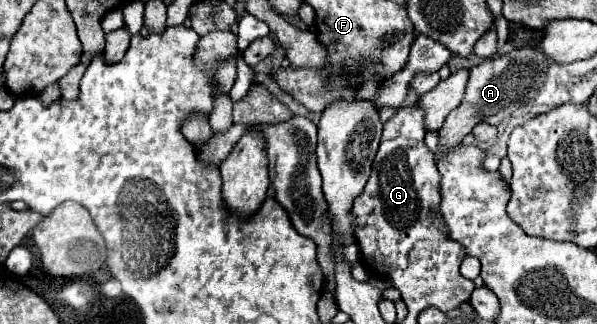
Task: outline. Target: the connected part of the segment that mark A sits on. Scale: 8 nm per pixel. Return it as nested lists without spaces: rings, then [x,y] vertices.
[[[516,48],[514,52],[484,60],[480,66],[474,66],[470,70],[470,80],[466,86],[464,100],[460,102],[458,108],[454,108],[448,114],[444,126],[440,128],[442,152],[460,144],[462,138],[470,134],[478,122],[488,122],[496,126],[498,122],[508,118],[514,110],[518,110],[528,100],[532,100],[536,96],[536,90],[546,80],[548,66],[550,66],[550,60],[546,60],[546,56],[542,56],[538,48]]]

